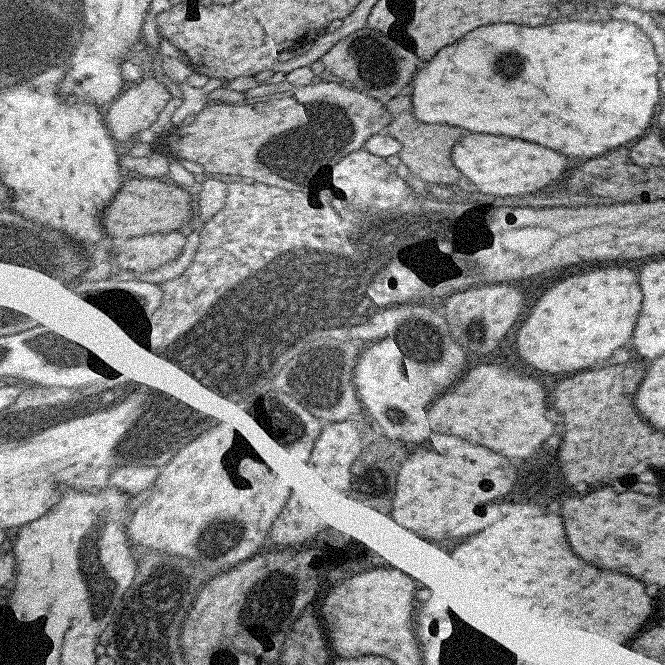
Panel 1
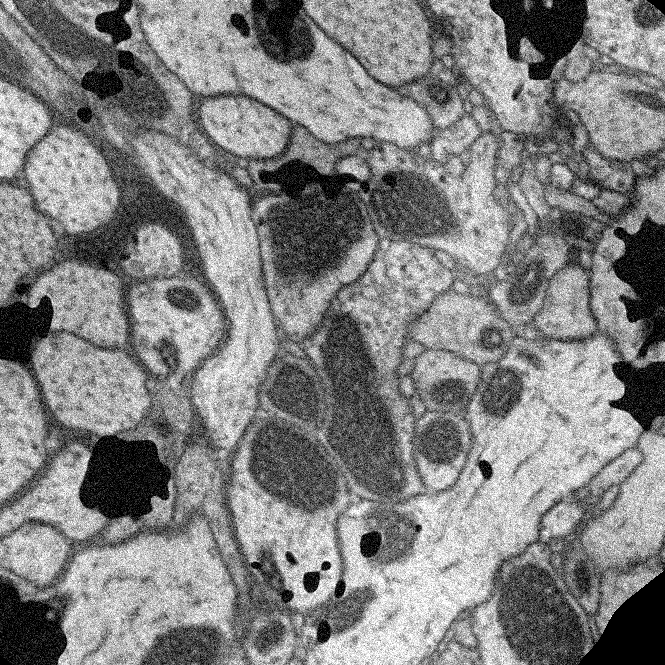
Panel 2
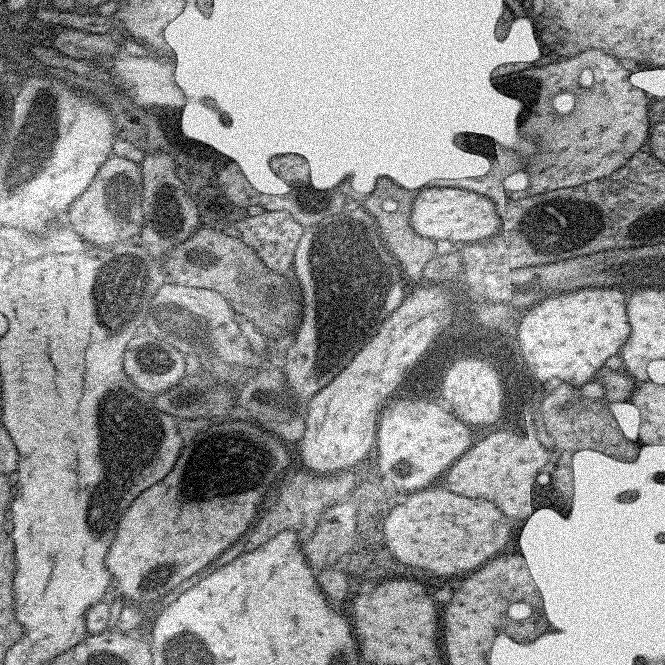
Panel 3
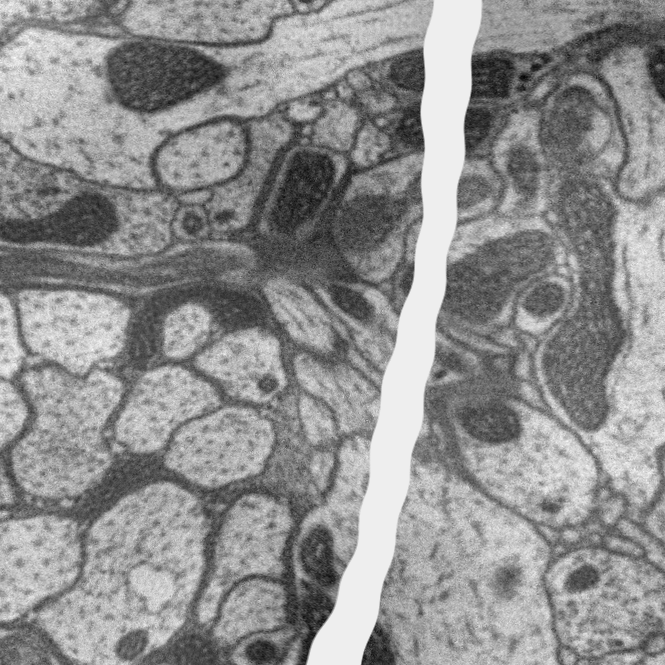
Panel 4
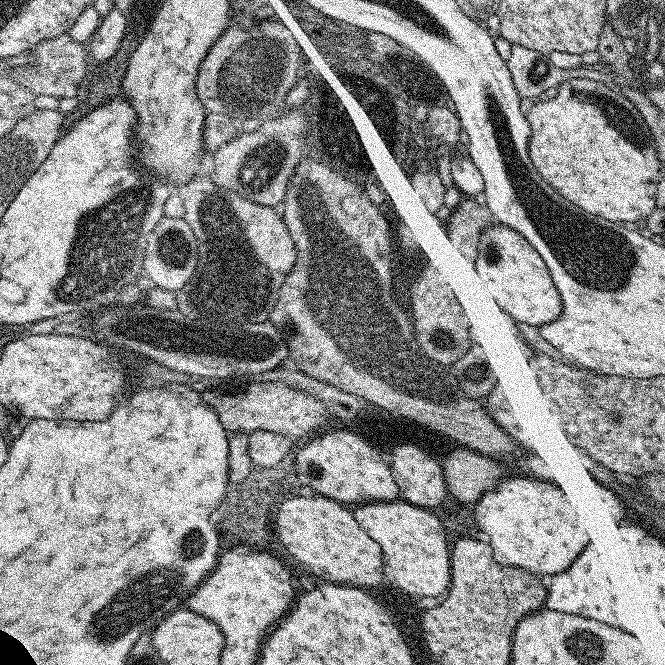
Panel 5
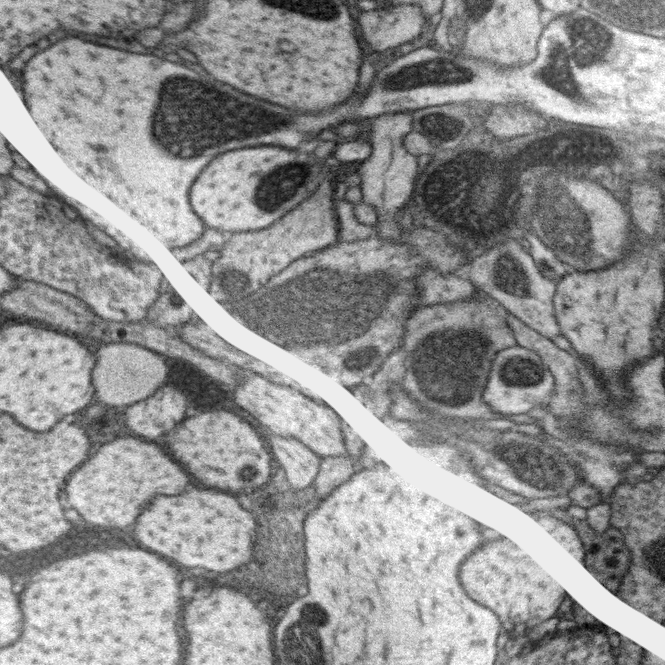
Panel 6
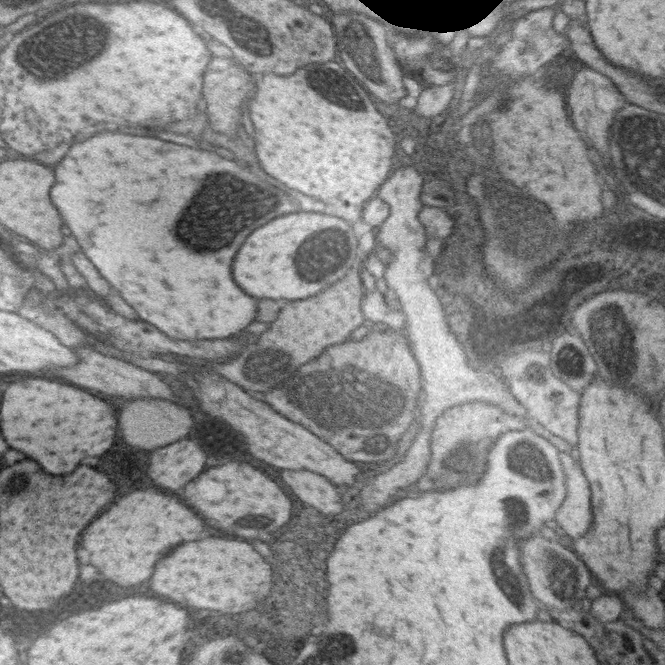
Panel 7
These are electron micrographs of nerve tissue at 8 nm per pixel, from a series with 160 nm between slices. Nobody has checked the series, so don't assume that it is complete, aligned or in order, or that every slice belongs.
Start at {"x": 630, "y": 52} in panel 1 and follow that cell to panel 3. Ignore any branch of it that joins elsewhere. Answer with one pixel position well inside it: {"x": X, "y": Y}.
{"x": 553, "y": 129}

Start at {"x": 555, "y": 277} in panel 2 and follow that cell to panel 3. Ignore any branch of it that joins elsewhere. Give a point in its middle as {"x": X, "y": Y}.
{"x": 112, "y": 213}

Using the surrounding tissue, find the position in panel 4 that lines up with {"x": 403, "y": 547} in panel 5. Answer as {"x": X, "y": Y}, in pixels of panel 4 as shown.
{"x": 163, "y": 415}

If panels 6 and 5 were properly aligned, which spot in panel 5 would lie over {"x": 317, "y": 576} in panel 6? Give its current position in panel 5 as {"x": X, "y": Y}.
{"x": 209, "y": 504}

